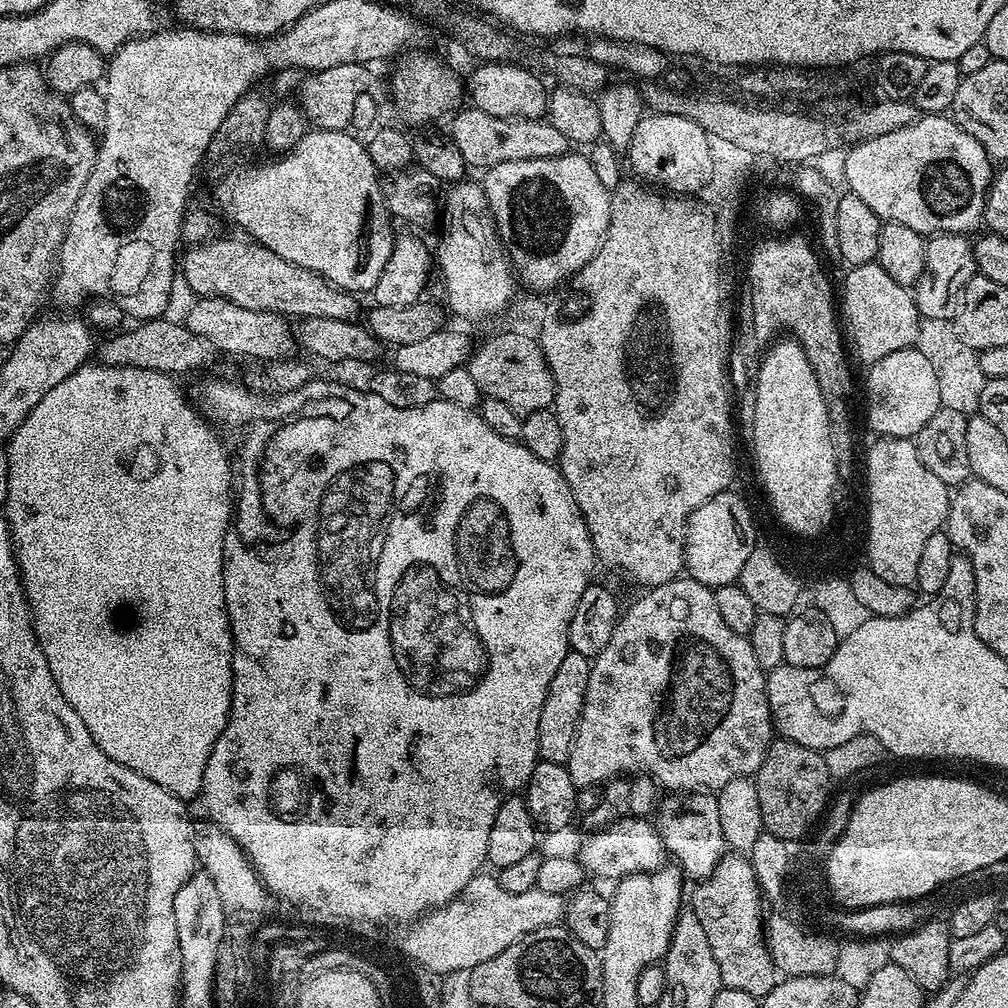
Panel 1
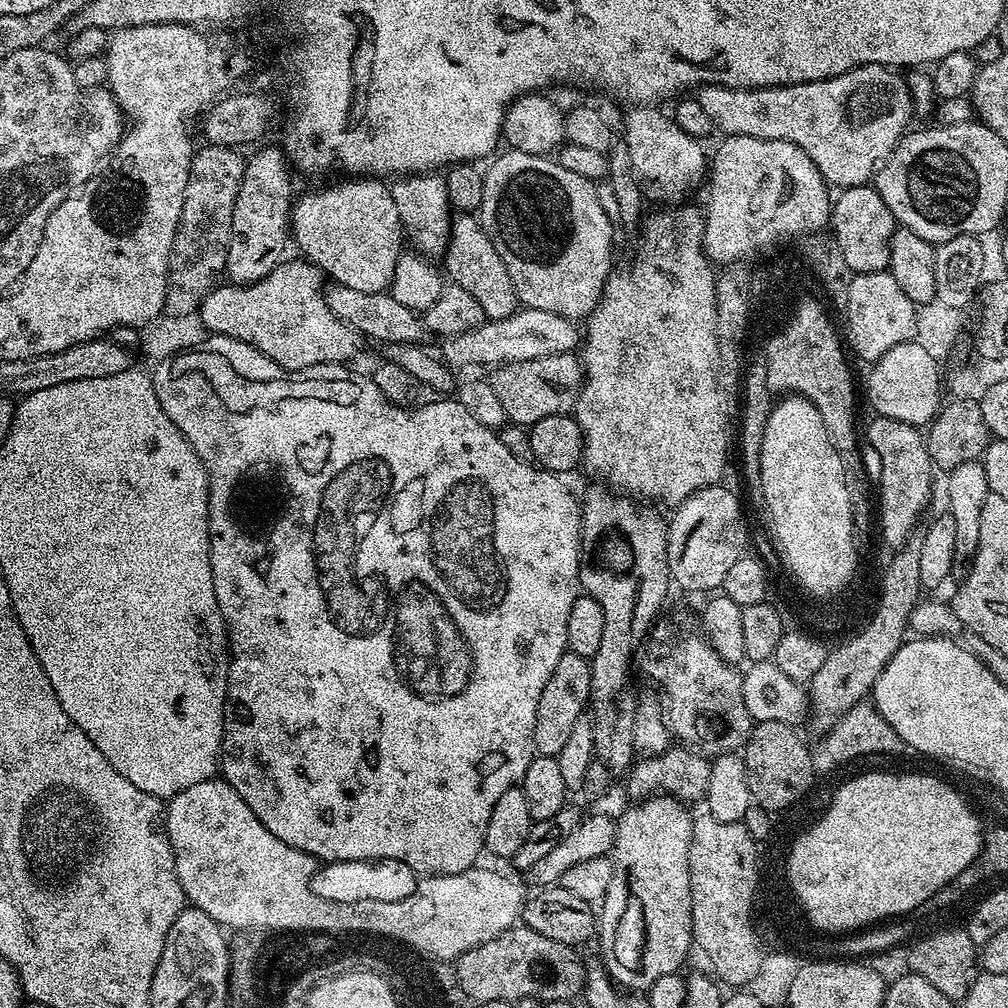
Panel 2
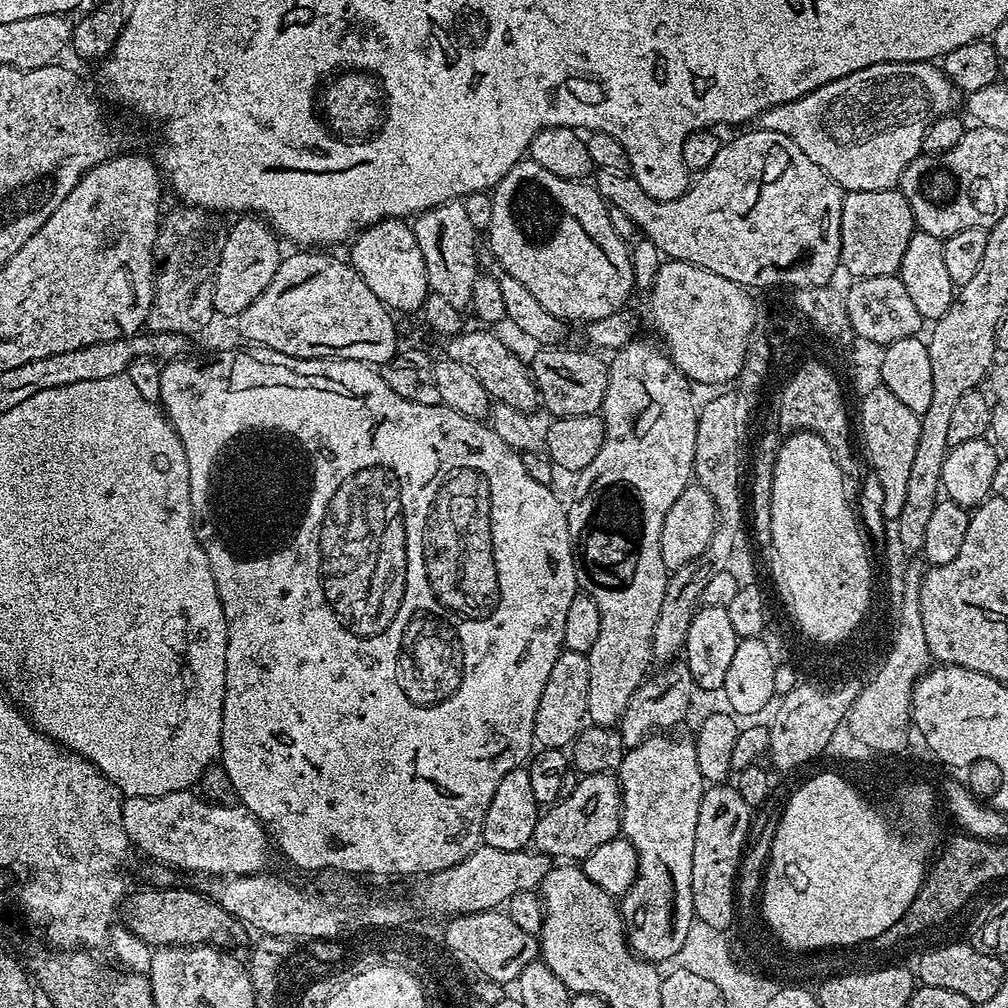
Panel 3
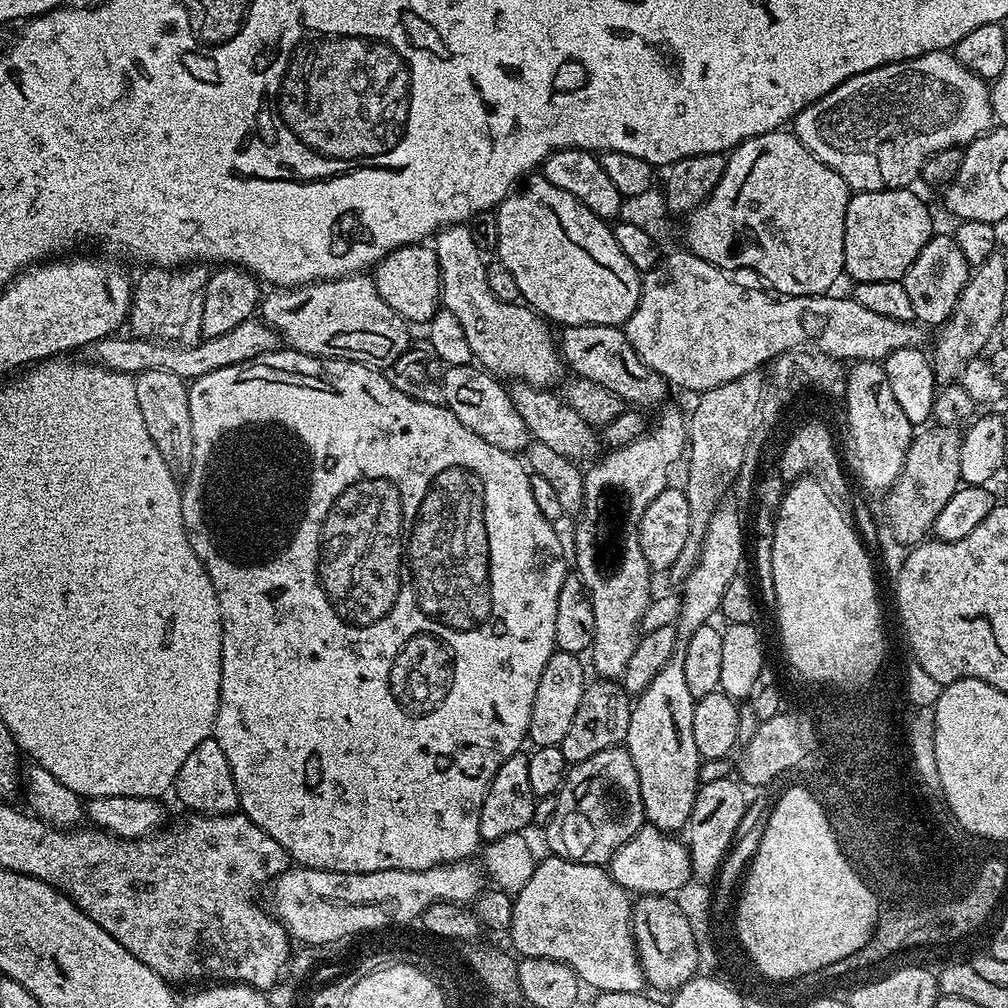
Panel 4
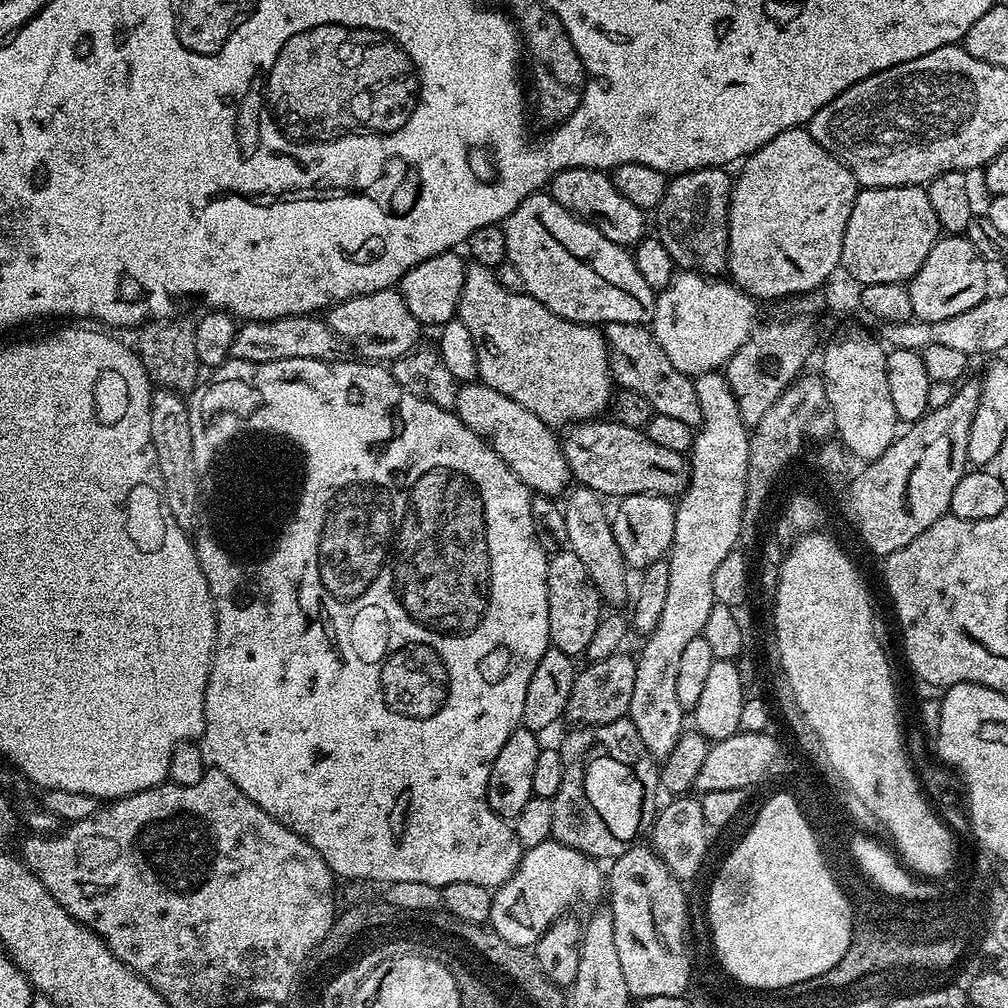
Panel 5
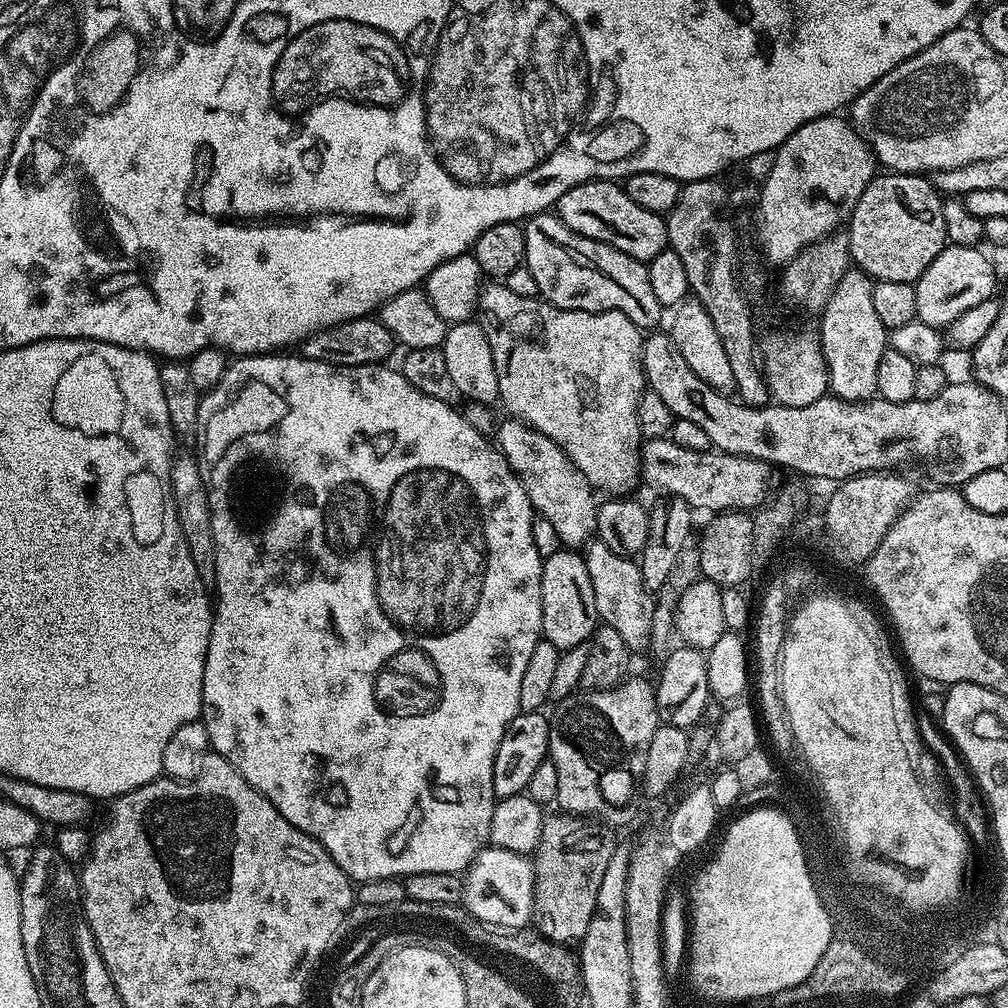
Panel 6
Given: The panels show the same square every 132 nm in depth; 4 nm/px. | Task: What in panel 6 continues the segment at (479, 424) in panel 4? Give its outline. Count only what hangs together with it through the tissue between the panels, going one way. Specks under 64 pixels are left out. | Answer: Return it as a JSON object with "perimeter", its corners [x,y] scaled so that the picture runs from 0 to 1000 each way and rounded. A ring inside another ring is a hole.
{"perimeter":[[[503,416],[491,422],[490,437],[501,458],[508,463],[508,468],[522,486],[522,494],[526,494],[529,509],[550,521],[550,527],[554,529],[561,545],[571,546],[582,541],[591,526],[593,495],[589,481],[581,474],[581,470],[577,470],[577,466],[573,466],[573,462],[569,462],[569,458],[565,458],[563,450],[550,438],[542,435],[542,431],[519,417]]]}

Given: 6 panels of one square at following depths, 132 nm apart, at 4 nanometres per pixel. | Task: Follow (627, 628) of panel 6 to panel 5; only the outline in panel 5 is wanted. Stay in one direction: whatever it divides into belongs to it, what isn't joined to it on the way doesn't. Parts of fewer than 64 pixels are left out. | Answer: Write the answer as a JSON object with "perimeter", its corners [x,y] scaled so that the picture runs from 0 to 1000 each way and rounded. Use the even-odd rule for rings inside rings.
{"perimeter":[[[578,481],[568,483],[559,495],[562,514],[563,545],[573,551],[595,587],[596,594],[605,601],[613,601],[623,589],[623,563],[609,535],[606,513],[598,502],[595,490]]]}

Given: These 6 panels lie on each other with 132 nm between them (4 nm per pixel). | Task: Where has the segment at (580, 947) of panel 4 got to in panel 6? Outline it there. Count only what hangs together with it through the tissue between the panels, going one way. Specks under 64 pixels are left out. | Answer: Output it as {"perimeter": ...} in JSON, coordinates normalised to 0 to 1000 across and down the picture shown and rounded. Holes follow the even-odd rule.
{"perimeter":[[[482,839],[464,858],[460,874],[459,900],[479,917],[497,923],[520,923],[529,916],[528,900],[532,894],[532,863],[523,848]]]}

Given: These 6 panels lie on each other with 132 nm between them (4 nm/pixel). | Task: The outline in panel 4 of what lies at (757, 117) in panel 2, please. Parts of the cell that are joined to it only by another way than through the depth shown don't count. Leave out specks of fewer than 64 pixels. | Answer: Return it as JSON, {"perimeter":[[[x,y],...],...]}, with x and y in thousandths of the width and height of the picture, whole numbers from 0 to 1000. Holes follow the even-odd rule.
{"perimeter":[[[943,51],[920,52],[917,56],[909,56],[905,60],[892,60],[890,63],[880,63],[874,67],[868,67],[862,71],[856,71],[854,75],[843,77],[835,81],[825,90],[822,95],[810,99],[804,105],[800,105],[791,113],[788,120],[788,133],[804,149],[804,153],[812,156],[816,163],[823,165],[831,174],[841,182],[846,191],[850,190],[878,190],[884,187],[899,187],[906,181],[905,178],[914,174],[917,163],[922,155],[934,151],[939,147],[952,147],[959,145],[970,136],[977,134],[985,126],[986,116],[984,114],[984,92],[981,84],[973,75],[967,75],[962,69],[958,69],[948,61]]]}

